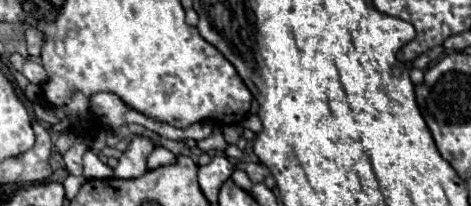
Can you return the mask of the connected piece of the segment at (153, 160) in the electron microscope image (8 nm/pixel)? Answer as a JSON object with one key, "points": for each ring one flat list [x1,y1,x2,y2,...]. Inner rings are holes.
{"points":[[155,145,155,149,147,157,147,169,157,169,167,163,175,163,175,155,169,149,165,149,163,145]]}

